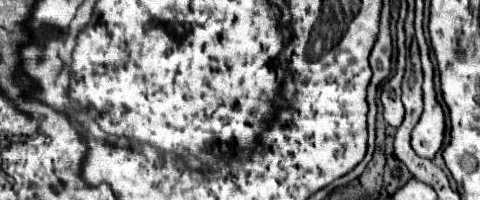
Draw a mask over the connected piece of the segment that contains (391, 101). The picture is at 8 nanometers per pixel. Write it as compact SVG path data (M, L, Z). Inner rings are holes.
M405 50L399 52L395 74L381 86L381 104L383 104L383 116L389 126L399 128L403 122L403 102L401 102L401 80L405 74Z

